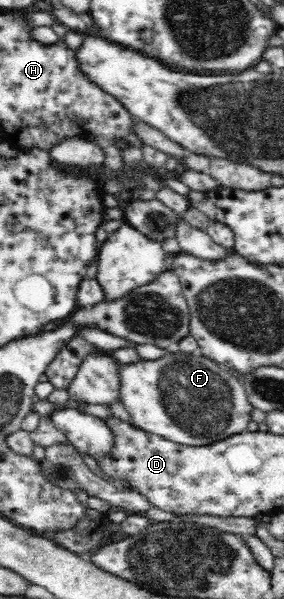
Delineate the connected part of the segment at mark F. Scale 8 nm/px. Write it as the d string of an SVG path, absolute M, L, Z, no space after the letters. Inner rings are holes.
M174 345L171 351L161 354L155 360L141 359L125 364L117 362L116 378L118 378L116 398L127 410L131 422L167 441L187 446L207 446L247 431L251 424L254 406L247 397L246 386L241 384L239 375L233 376L231 368L220 365L201 351L183 352L181 347Z

